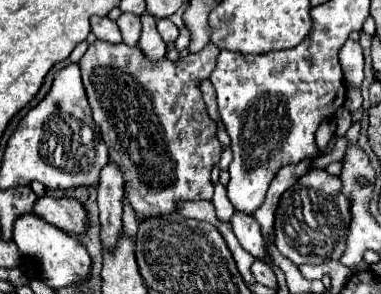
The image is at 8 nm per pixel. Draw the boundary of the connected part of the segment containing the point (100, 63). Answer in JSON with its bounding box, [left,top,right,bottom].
[78,40,222,220]

